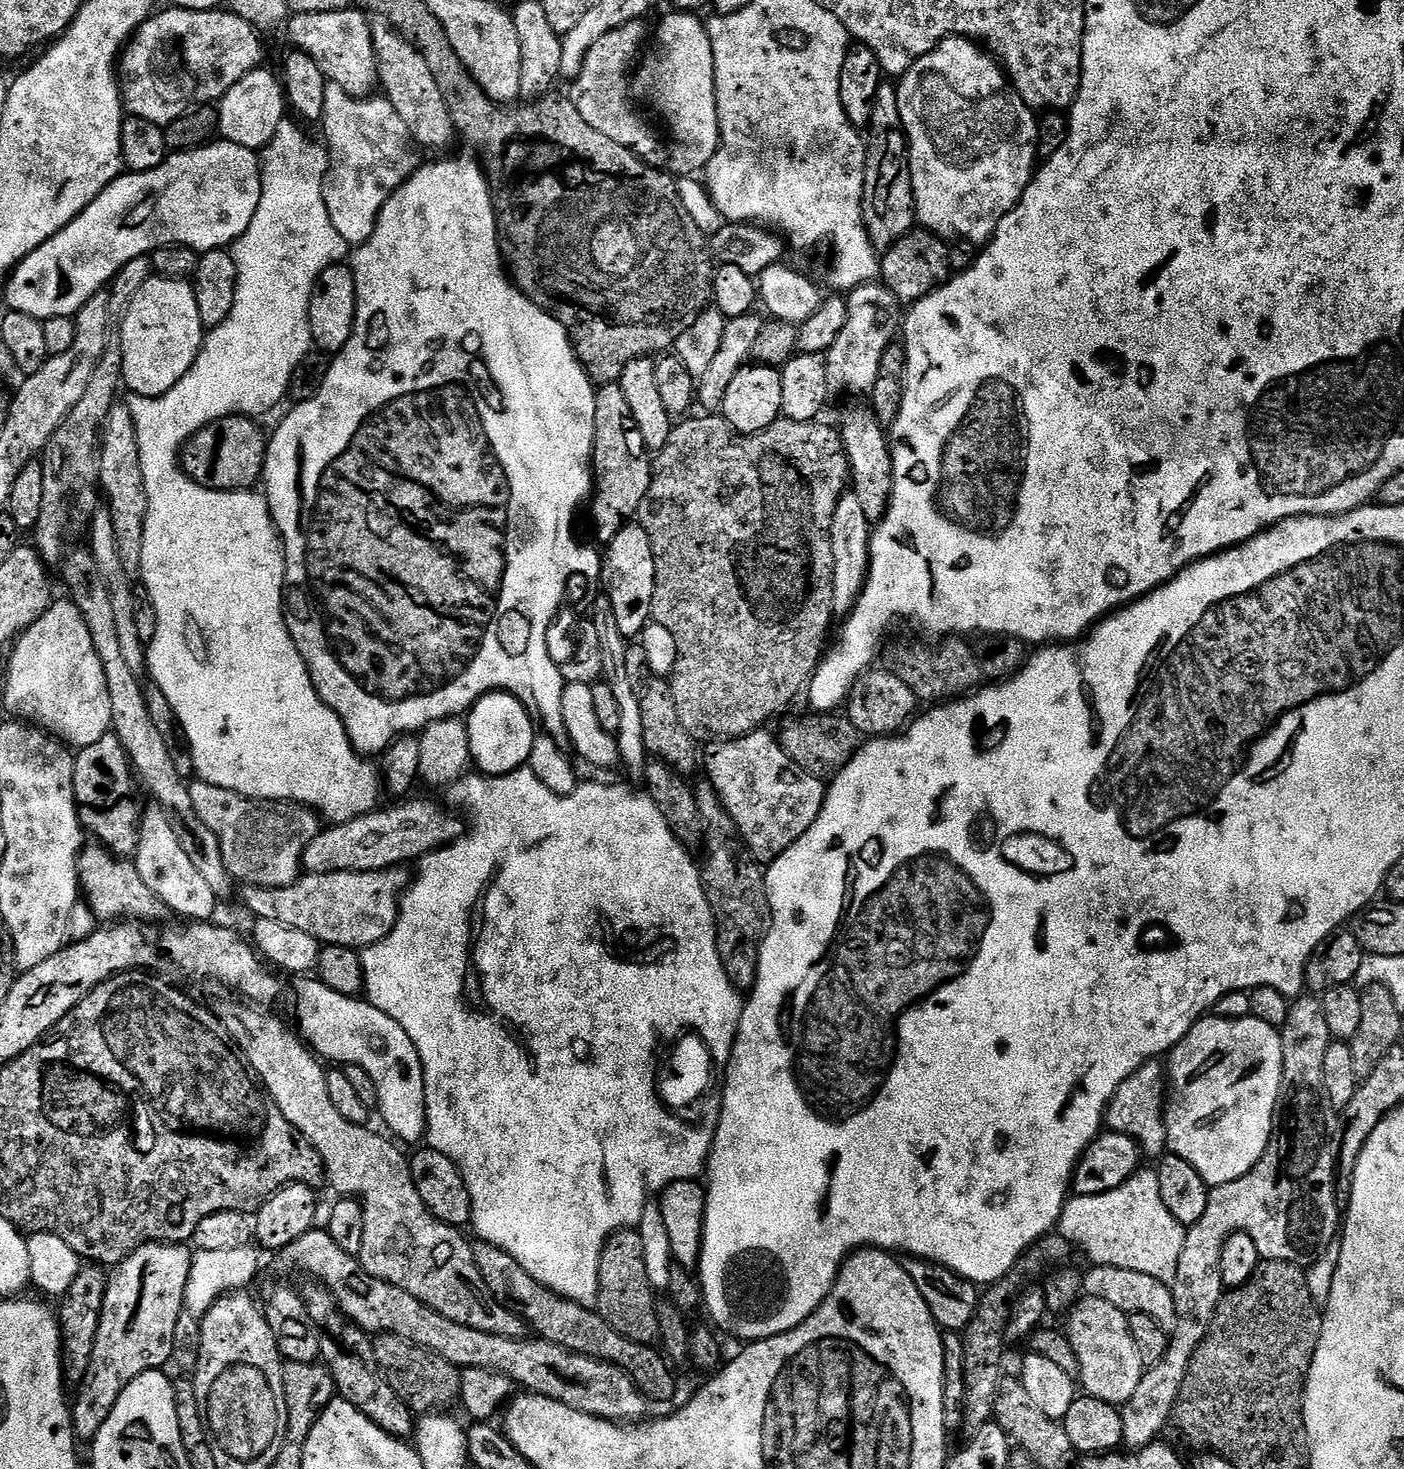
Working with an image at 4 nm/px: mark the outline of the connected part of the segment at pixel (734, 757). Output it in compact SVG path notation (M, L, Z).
M757 730L733 740L709 743L705 748L702 752L702 768L708 771L705 772L706 778L714 786L722 806L734 820L734 826L740 831L744 844L755 860L771 862L778 859L785 850L794 846L794 842L798 842L798 838L802 838L802 834L806 834L806 830L810 830L810 826L814 826L824 805L825 781L821 777L811 776L802 770L802 766L794 763L786 750L782 750L779 739L773 733L771 736L768 730Z

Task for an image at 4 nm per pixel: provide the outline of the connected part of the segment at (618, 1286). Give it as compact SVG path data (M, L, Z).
M630 1228L616 1232L604 1243L600 1255L595 1311L599 1312L607 1324L614 1326L618 1334L639 1344L652 1346L660 1338L657 1301L650 1279L646 1276L645 1257L642 1254L642 1241L638 1232Z

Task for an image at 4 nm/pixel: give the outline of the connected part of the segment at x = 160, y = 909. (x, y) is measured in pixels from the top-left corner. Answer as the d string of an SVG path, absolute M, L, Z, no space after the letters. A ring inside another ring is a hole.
M92 842L89 845L76 864L76 872L80 875L81 885L79 884L79 887L82 892L82 887L84 887L84 892L88 895L86 897L87 906L97 921L112 922L117 918L127 918L132 922L145 922L144 920L160 920L163 916L169 915L168 907L156 897L154 890L150 890L150 886L146 886L146 882L142 882L142 874L138 874L135 863L131 859L115 856L113 852L108 851L101 844Z

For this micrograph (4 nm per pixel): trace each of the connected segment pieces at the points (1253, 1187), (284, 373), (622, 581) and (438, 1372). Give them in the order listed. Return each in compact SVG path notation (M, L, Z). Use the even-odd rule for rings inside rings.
M1301 994L1289 1003L1288 1017L1284 1023L1284 1027L1279 1029L1280 1037L1282 1038L1282 1066L1284 1067L1284 1077L1280 1083L1280 1093L1278 1094L1278 1102L1274 1110L1274 1118L1272 1119L1272 1137L1266 1146L1266 1154L1262 1154L1262 1158L1252 1169L1246 1174L1242 1174L1242 1178L1238 1178L1234 1182L1226 1182L1225 1184L1215 1185L1209 1191L1208 1201L1206 1202L1206 1211L1202 1213L1202 1218L1198 1218L1198 1222L1194 1222L1185 1231L1184 1245L1182 1246L1182 1258L1178 1258L1178 1274L1176 1275L1175 1284L1171 1285L1172 1293L1174 1294L1174 1310L1178 1310L1178 1322L1174 1326L1174 1330L1168 1337L1168 1349L1162 1358L1162 1362L1158 1362L1152 1368L1145 1371L1144 1376L1138 1382L1138 1387L1134 1390L1134 1394L1130 1394L1128 1401L1122 1406L1122 1434L1124 1435L1123 1447L1128 1450L1139 1450L1157 1443L1161 1439L1160 1431L1163 1430L1174 1416L1176 1407L1176 1399L1182 1390L1182 1382L1186 1378L1186 1370L1190 1366L1190 1358L1194 1358L1194 1350L1198 1350L1198 1346L1202 1342L1202 1338L1206 1338L1208 1333L1208 1323L1212 1320L1212 1315L1216 1312L1216 1307L1221 1296L1224 1295L1226 1289L1222 1282L1222 1270L1220 1269L1220 1259L1222 1258L1222 1246L1226 1242L1226 1238L1230 1238L1236 1232L1244 1232L1254 1242L1254 1246L1258 1246L1258 1254L1264 1260L1281 1260L1282 1262L1290 1262L1301 1266L1310 1266L1318 1259L1326 1250L1326 1246L1330 1246L1330 1242L1337 1239L1338 1229L1342 1224L1342 1208L1336 1205L1336 1163L1340 1160L1340 1148L1342 1149L1342 1120L1338 1115L1337 1109L1333 1108L1330 1098L1324 1089L1322 1082L1322 1065L1326 1059L1326 1050L1332 1045L1333 1038L1330 1034L1330 1026L1326 1026L1326 1014L1322 1014L1322 1006L1319 999L1312 994Z
M285 118L278 126L276 137L262 149L260 165L262 202L258 202L258 214L254 214L254 222L250 222L246 234L242 234L230 248L238 270L234 310L230 310L230 318L226 318L226 322L222 322L205 335L204 344L200 347L200 353L194 366L190 366L188 373L169 392L161 396L132 394L127 397L126 405L136 424L138 454L141 456L142 474L145 476L146 498L148 499L145 532L142 534L142 562L138 576L142 581L143 588L148 591L148 597L154 606L154 614L158 614L158 630L154 634L152 643L146 648L148 654L146 670L150 675L151 683L158 685L162 694L166 694L166 702L170 702L170 706L173 707L179 731L181 733L184 731L184 736L188 739L186 748L191 753L195 775L214 786L234 790L252 800L287 800L294 804L303 804L304 807L312 809L313 812L323 817L325 821L339 822L353 820L377 811L378 805L381 803L381 801L379 802L380 796L382 797L382 777L379 767L371 759L365 758L357 752L356 747L350 742L338 714L334 714L334 710L330 710L330 706L326 706L326 702L322 702L318 690L314 690L314 682L310 678L306 662L302 658L302 654L298 654L298 646L292 641L288 622L284 615L284 546L280 539L280 533L276 530L276 524L272 521L272 512L268 509L267 499L256 490L216 492L212 488L203 488L198 481L192 480L184 473L181 461L178 459L184 445L188 443L188 439L195 436L199 428L205 428L206 425L213 424L215 420L221 420L223 416L268 412L280 399L285 399L288 396L288 387L290 378L294 374L294 366L298 366L298 362L302 362L302 358L306 358L306 354L313 351L314 348L310 334L310 318L308 317L310 294L314 282L318 278L318 274L322 274L322 270L326 270L332 264L341 263L349 255L350 245L342 238L342 234L338 234L338 230L334 230L324 201L324 173L328 171L327 151L321 145L319 148L299 128L299 126L301 127L299 123L296 125L291 122L296 123Z
M638 522L625 524L608 543L602 556L602 588L618 622L618 630L622 630L625 638L639 637L651 621L655 573L654 550L650 550L650 538L646 538L646 530L642 530Z
M387 1334L375 1337L374 1354L378 1358L378 1366L384 1371L386 1382L394 1386L394 1394L398 1394L398 1398L402 1398L402 1402L406 1402L413 1413L427 1414L448 1410L452 1403L455 1405L459 1401L461 1369L446 1362L446 1358L408 1340Z

